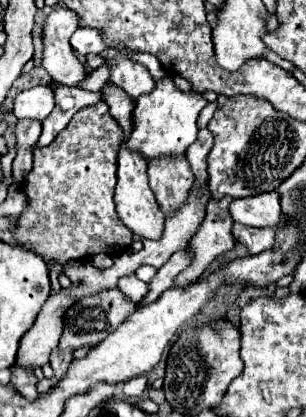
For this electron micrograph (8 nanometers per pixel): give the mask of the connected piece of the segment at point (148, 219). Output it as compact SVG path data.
M121 144L119 150L119 162L117 162L117 186L115 186L115 206L117 206L117 214L121 218L123 224L127 224L131 228L133 234L139 234L143 238L149 240L159 240L163 236L163 228L165 228L165 216L149 188L149 180L147 180L147 164L145 160L141 160L141 156L137 156L137 152L129 152L125 148L125 144Z

